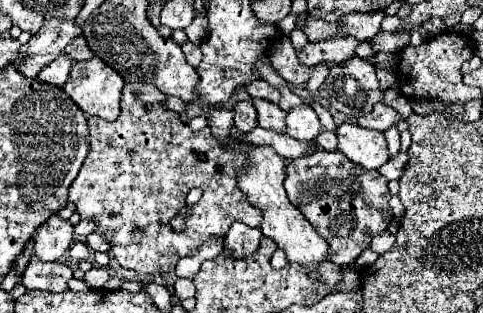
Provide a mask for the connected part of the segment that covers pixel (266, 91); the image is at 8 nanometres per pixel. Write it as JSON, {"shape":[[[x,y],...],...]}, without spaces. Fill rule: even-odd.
{"shape":[[[253,80],[251,84],[247,84],[247,86],[245,86],[245,90],[247,90],[247,94],[249,94],[253,100],[261,98],[261,100],[279,102],[279,98],[281,98],[279,90],[275,90],[273,86],[269,86],[265,80]]]}

